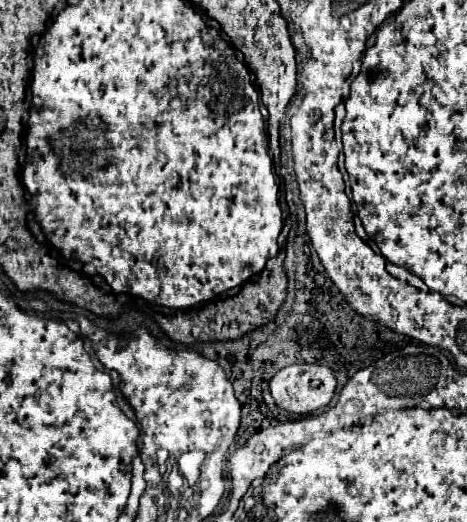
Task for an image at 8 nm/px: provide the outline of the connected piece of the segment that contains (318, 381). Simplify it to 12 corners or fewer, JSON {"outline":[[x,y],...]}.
{"outline":[[284,367],[270,381],[278,407],[306,415],[326,407],[334,371]]}

